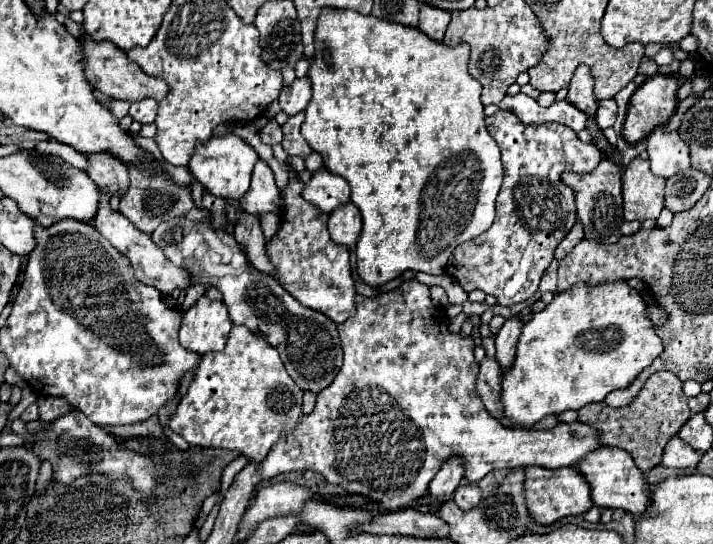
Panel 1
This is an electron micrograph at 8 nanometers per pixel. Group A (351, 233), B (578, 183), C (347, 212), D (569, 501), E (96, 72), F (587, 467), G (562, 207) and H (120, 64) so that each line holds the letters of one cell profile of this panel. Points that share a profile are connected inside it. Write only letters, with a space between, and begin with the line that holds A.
A C
B
D
E H
F
G

